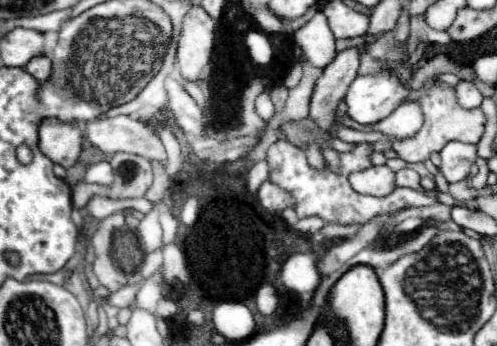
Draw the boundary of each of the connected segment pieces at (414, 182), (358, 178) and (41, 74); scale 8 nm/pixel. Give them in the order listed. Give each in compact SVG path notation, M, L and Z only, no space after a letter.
M413 169L397 171L397 187L409 187L409 189L415 189L415 191L423 191L419 179L421 179L419 173L413 171Z
M369 167L365 171L353 173L349 177L353 189L357 189L363 195L375 195L375 197L383 197L395 191L395 173L387 167Z
M37 55L37 57L33 57L33 59L25 65L25 69L27 69L35 79L45 81L45 79L49 79L49 75L51 75L51 61L49 61L47 55Z

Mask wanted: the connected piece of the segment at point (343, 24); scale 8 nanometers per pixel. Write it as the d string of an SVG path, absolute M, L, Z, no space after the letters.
M329 1L323 7L323 13L325 13L325 17L329 21L329 27L331 27L331 31L335 33L337 39L359 37L369 27L369 17L353 11L343 1Z

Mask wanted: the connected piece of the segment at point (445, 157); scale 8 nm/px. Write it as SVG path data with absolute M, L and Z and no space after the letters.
M449 141L441 149L441 171L449 183L457 183L469 177L469 171L475 159L477 159L477 145Z

